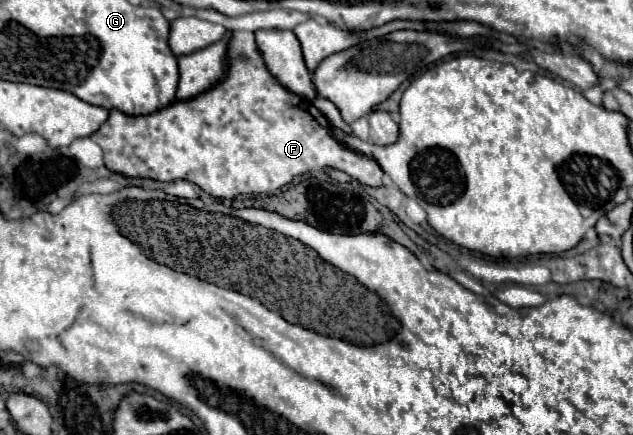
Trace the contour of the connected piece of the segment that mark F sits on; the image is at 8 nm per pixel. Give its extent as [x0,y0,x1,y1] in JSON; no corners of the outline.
[90,31,384,199]

